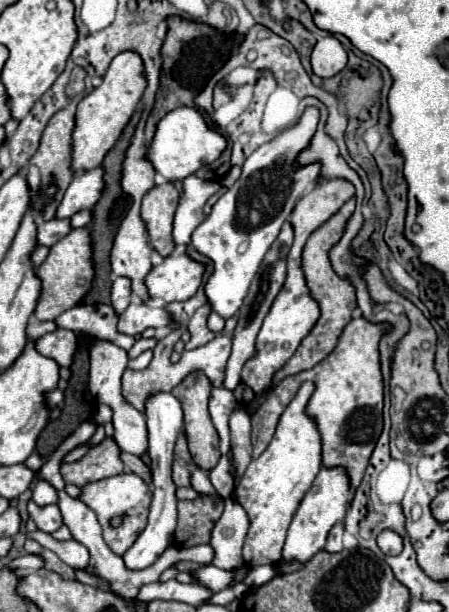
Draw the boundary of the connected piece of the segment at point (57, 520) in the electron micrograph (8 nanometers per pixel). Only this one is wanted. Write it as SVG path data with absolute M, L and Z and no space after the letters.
M30 501L28 503L28 513L30 513L30 519L36 523L36 527L40 531L44 531L44 533L54 533L64 523L58 505L44 505L44 507L40 507L34 501Z

